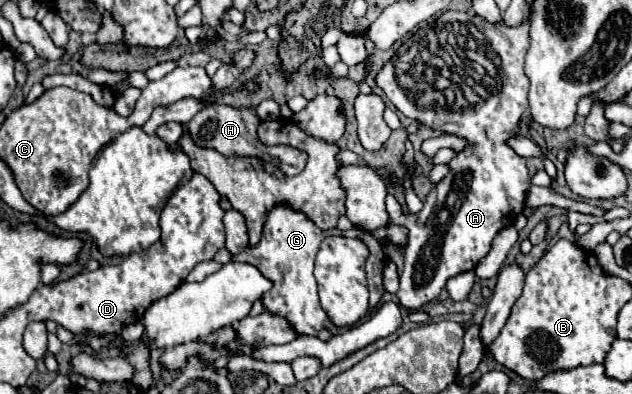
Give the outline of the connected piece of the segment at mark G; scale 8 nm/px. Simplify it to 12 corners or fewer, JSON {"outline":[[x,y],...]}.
{"outline":[[273,207],[259,245],[233,257],[273,283],[261,297],[297,335],[337,329],[313,259],[327,233]]}

